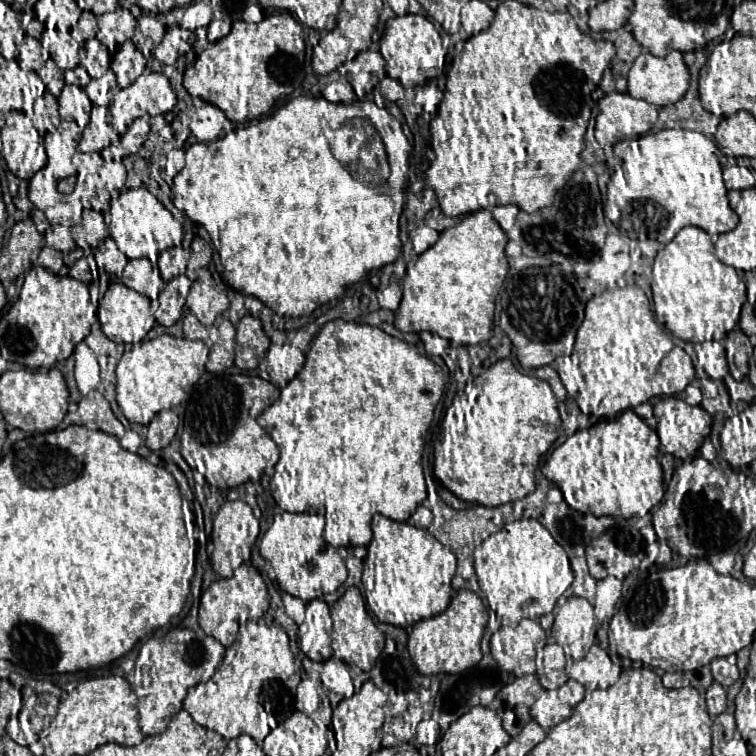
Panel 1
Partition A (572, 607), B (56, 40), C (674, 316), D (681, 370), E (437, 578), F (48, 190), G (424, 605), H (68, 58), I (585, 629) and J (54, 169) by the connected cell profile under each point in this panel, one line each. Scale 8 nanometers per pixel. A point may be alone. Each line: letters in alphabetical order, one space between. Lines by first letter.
A I
B H
C
D
E G
F J

